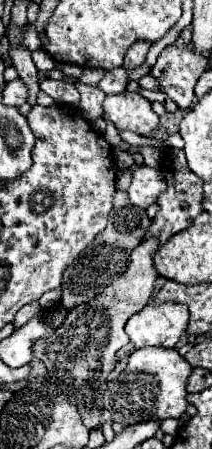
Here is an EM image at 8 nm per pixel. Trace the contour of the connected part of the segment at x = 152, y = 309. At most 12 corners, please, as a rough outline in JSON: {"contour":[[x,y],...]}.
{"contour":[[146,305],[128,319],[136,349],[170,349],[186,331],[184,305]]}

